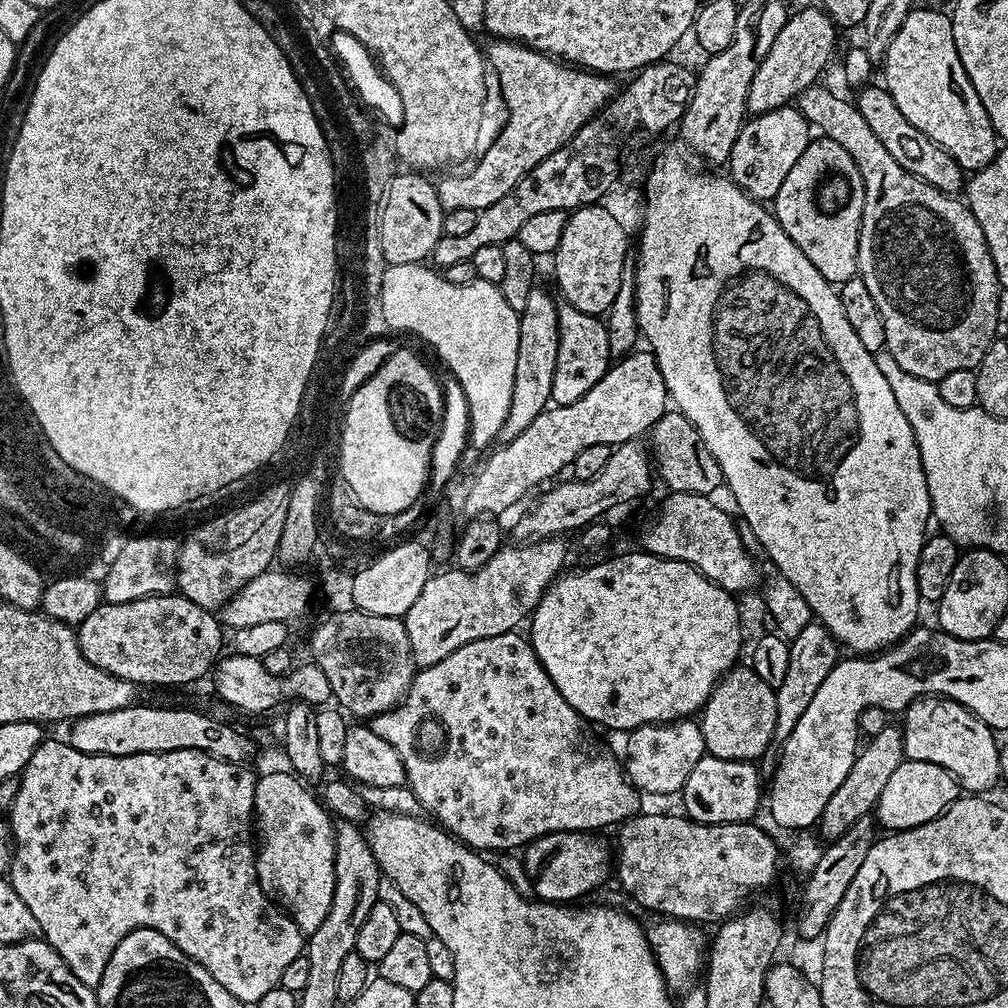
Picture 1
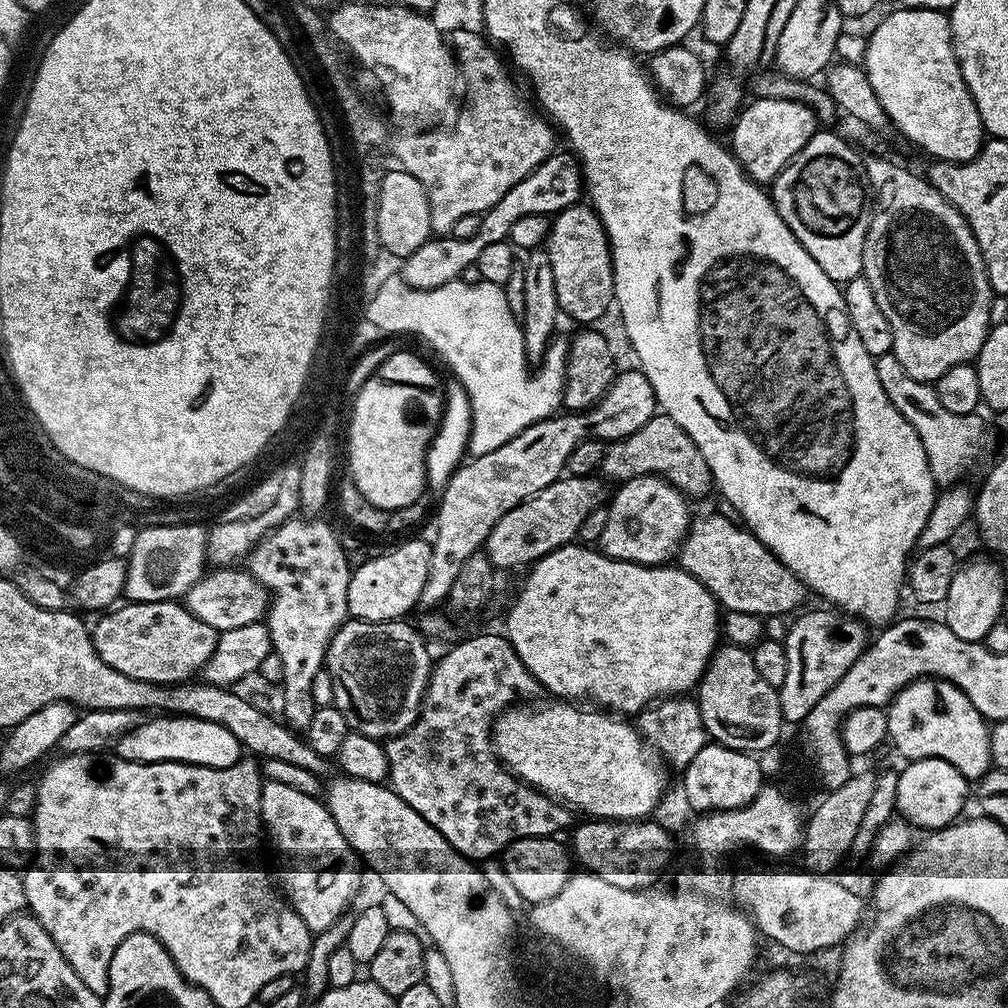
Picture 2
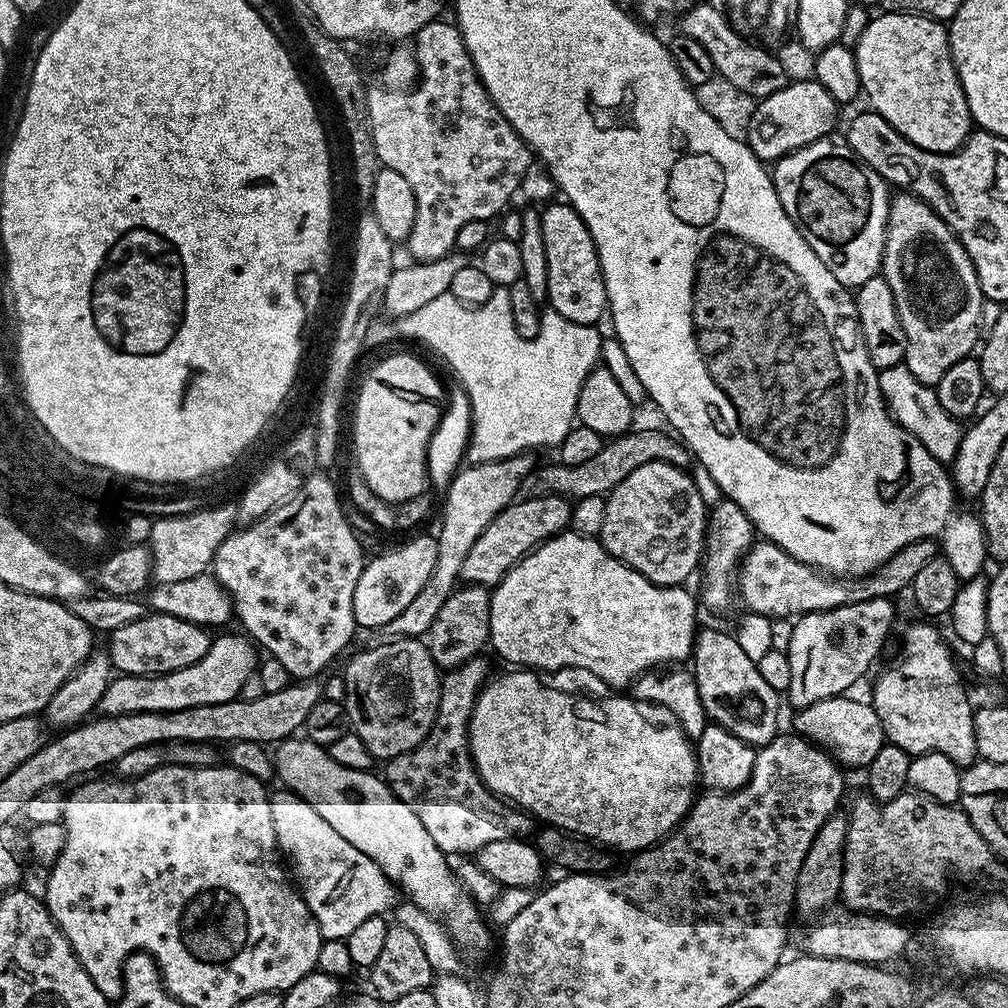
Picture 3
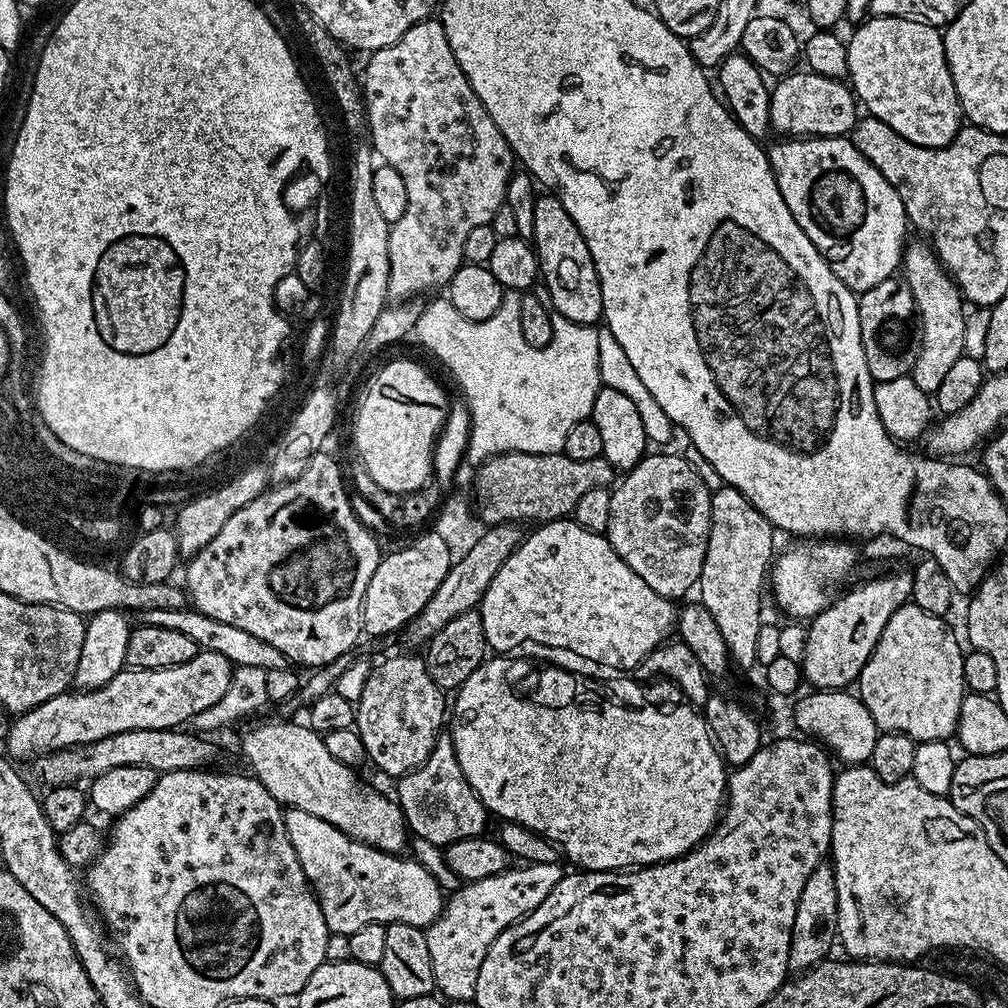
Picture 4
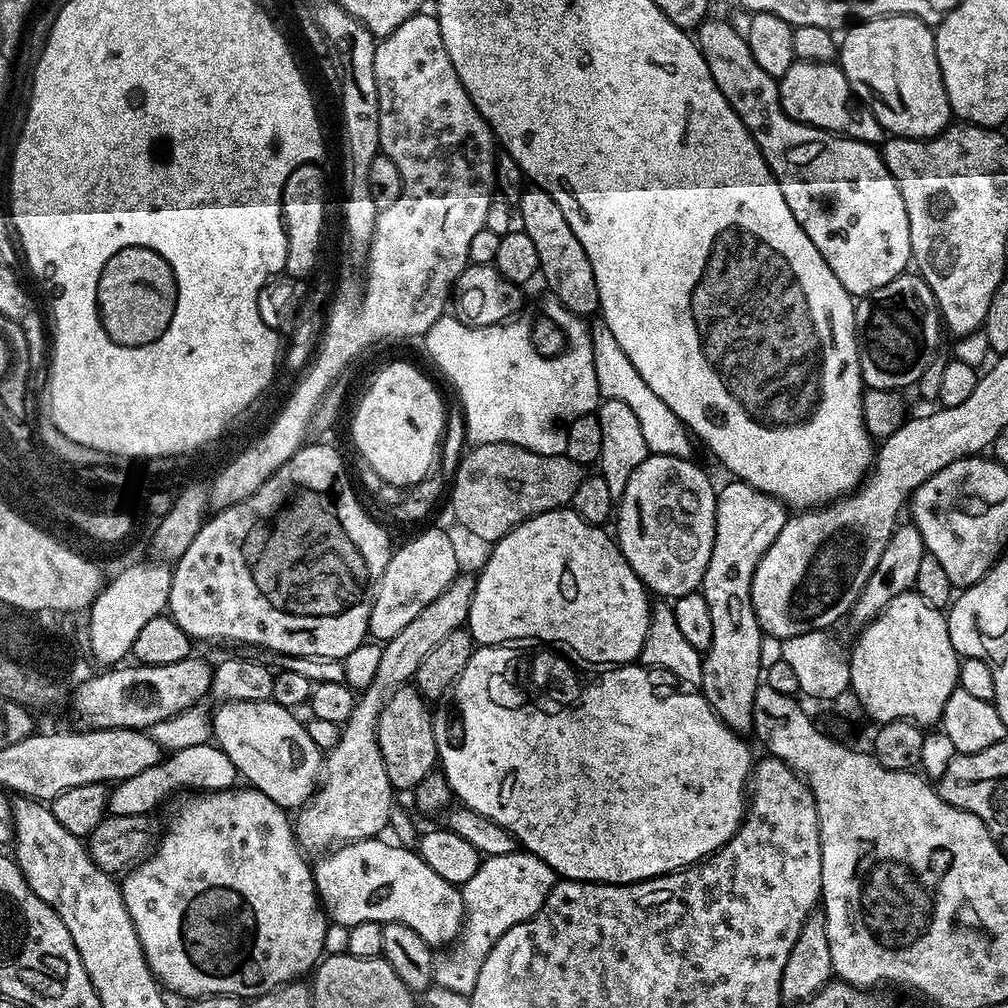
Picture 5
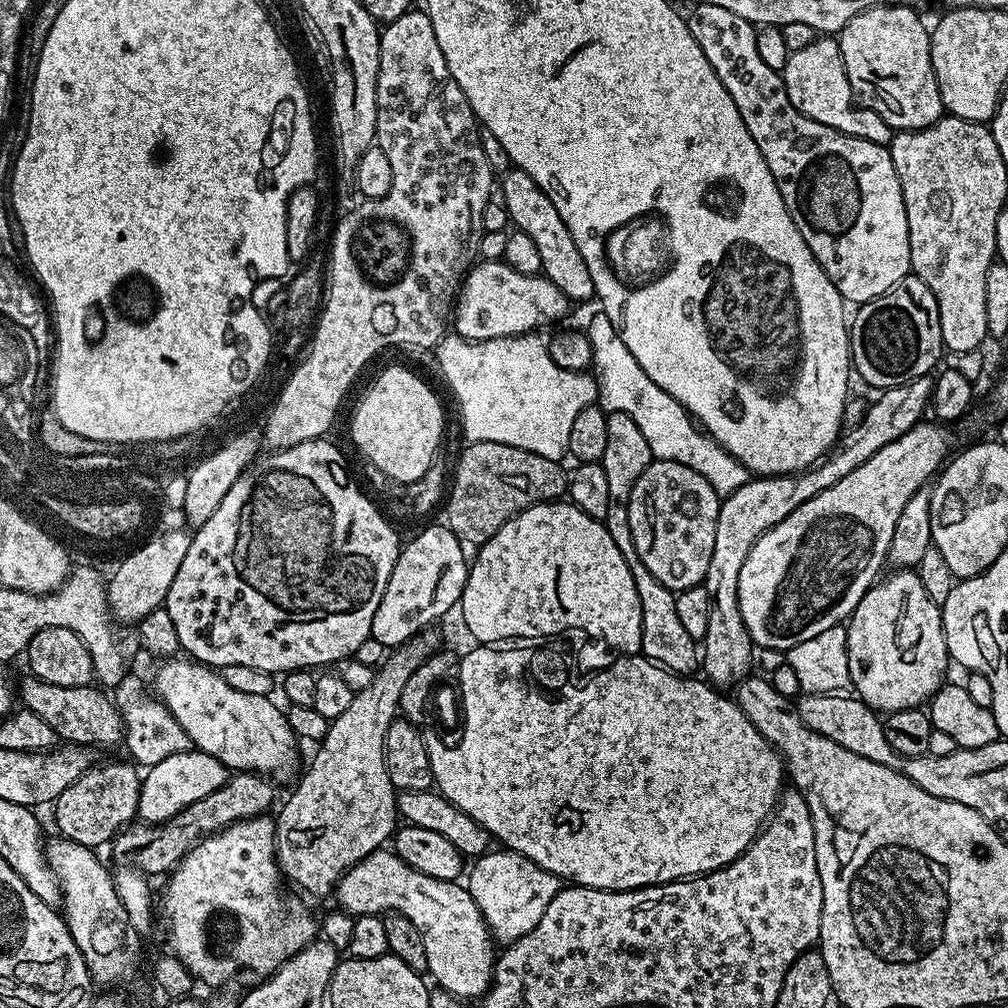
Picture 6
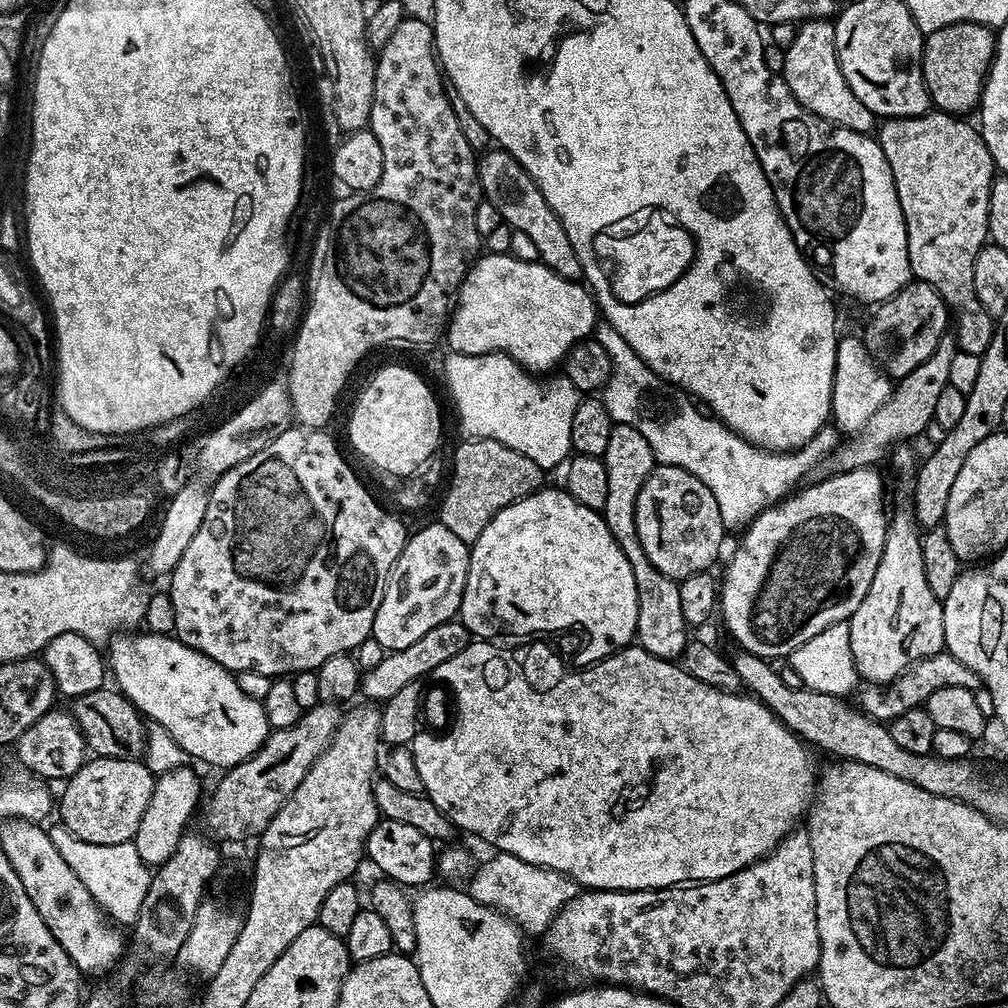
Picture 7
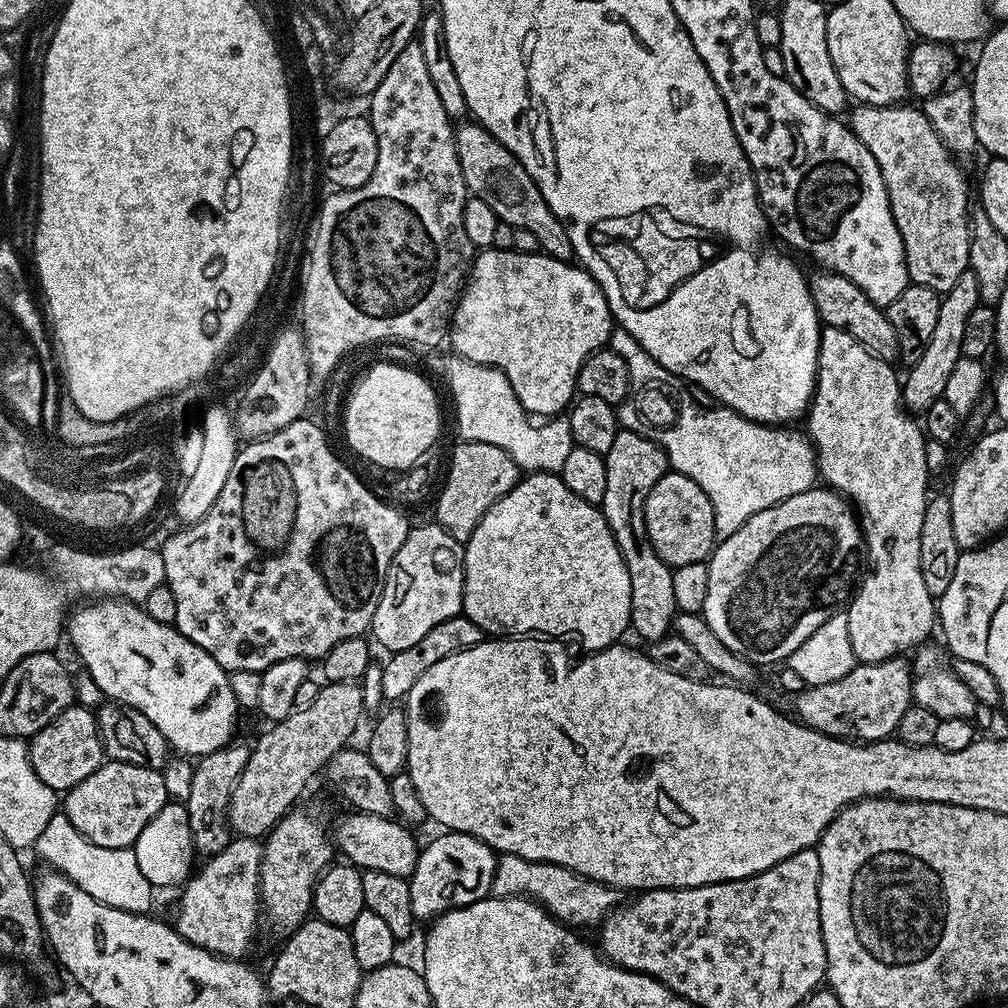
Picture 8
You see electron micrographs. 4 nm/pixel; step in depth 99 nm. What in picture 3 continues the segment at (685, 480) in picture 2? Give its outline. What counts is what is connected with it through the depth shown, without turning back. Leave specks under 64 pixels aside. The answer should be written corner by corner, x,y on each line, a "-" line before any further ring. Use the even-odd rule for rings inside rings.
638,428
629,430
622,436
609,439
604,448
598,450
596,457
590,458
578,466
553,463
553,468
548,468
544,472
544,484
548,487
545,489
549,493
576,500
587,496
607,497
608,493
614,491
618,486
618,482
622,482
622,478
626,478
634,470
638,470
638,466
646,466
646,462
687,465
690,453
675,435
669,434
667,431
665,431
666,433
659,432
656,428

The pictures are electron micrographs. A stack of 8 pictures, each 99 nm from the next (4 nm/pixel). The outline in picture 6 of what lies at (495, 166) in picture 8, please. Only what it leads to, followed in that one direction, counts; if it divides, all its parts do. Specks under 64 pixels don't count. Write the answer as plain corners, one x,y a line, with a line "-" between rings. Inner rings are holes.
515,166
503,173
498,184
498,196
503,200
511,227
515,231
527,234
536,243
538,255
542,257
541,273
558,290
562,290
564,297
569,302
576,300
592,300
595,297
594,278
590,278
590,270
582,254
578,254
578,246
574,246
574,238
570,238
570,230
566,230
566,222
562,222
562,214
554,210
554,202
546,198
546,194
522,169

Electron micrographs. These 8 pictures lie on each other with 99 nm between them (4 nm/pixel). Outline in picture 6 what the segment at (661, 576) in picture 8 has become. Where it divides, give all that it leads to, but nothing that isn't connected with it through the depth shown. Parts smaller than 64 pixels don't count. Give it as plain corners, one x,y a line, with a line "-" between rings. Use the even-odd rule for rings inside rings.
621,412
608,413
606,422
606,454
602,461
606,470
606,483
610,485
610,510
603,520
604,525
610,530
610,538
614,538
614,546
622,550
622,558
626,558
626,566
630,566
630,574
634,578
634,586
638,590
638,602
642,606
642,642
640,652
654,664
667,668
677,674
692,674
698,668
698,641
690,638
678,619
678,606
676,593
672,592
638,558
638,550
634,550
634,538
630,534
628,521
628,499
630,490
634,490
634,482
642,478
646,466
652,464
654,457
642,430
630,418
630,414

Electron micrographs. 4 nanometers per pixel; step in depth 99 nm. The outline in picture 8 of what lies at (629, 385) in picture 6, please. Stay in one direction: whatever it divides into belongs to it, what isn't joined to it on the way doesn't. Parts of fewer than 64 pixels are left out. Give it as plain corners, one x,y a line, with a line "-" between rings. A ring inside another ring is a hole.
613,327
610,347
613,352
622,354
626,370
630,370
630,390
627,398
618,406
621,429
652,440
667,454
671,471
686,474
686,478
702,486
714,510
716,533
735,532
750,518
754,518
754,514
794,494
802,494
817,483
816,450
803,431
787,432
789,429
784,426
758,424
755,420
747,420
745,416
739,416
734,410
723,406
703,408
692,397
689,385
670,370
658,370
654,358
650,358
650,354
642,350
638,338
634,338
634,334
630,334
625,328

